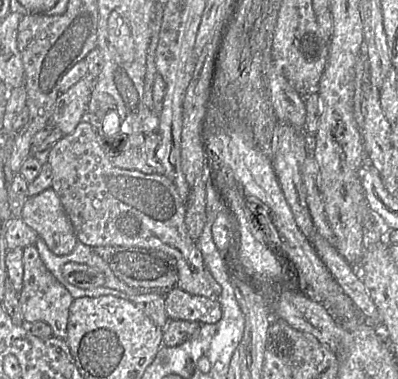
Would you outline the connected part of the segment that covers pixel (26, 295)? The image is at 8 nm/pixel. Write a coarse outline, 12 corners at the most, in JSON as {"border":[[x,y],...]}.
{"border":[[23,248],[24,324],[42,321],[65,339],[74,297]]}

